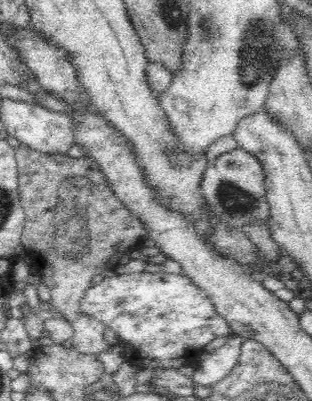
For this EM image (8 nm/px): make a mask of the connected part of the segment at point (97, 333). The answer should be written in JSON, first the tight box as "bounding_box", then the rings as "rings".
{"bounding_box":[68,314,110,357],"rings":[[[78,314],[70,324],[74,334],[68,345],[72,345],[71,349],[79,356],[95,357],[102,352],[107,352],[106,347],[110,345],[103,338],[106,327],[101,322]]]}

